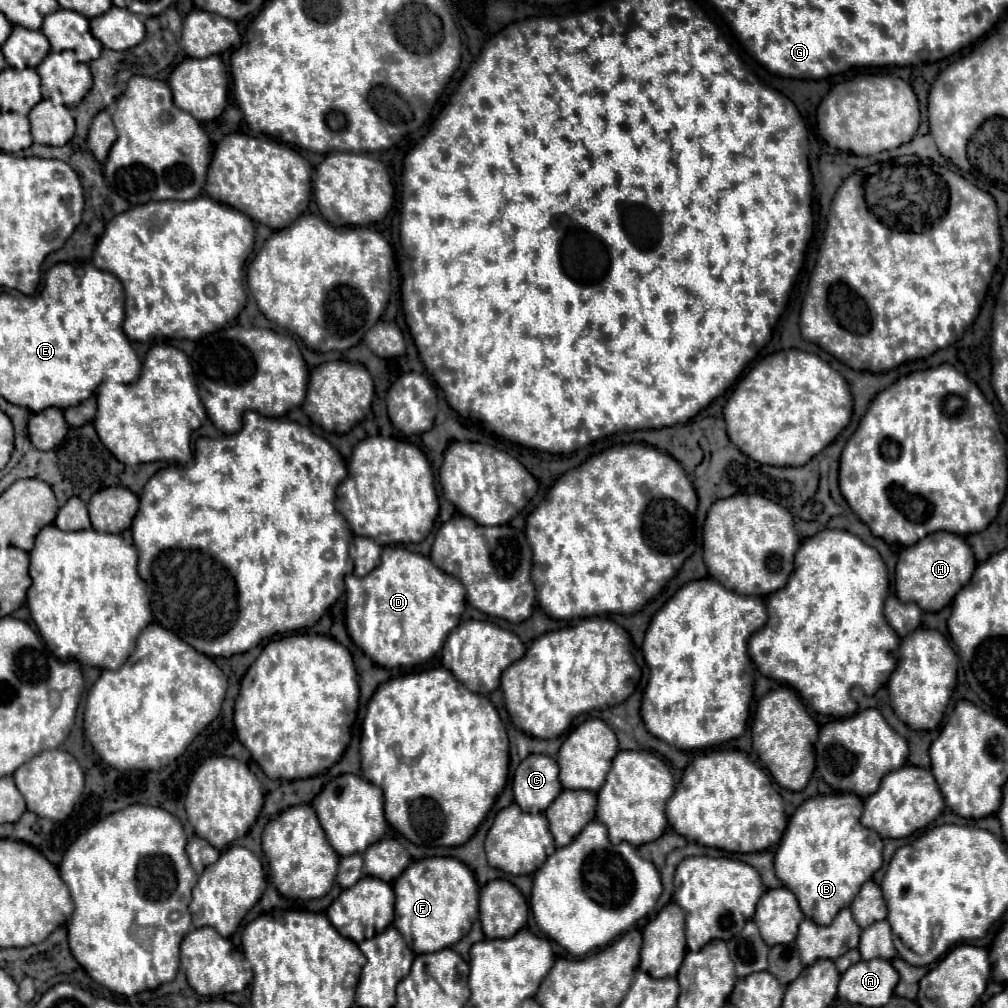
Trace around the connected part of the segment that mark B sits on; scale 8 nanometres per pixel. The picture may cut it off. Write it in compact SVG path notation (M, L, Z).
M832 793L810 797L794 811L778 843L774 855L776 877L784 883L786 889L790 889L796 895L804 915L808 919L816 919L816 923L832 923L836 911L840 911L840 907L848 907L858 895L862 883L868 881L882 865L882 839L876 831L860 823L862 805L862 797L858 797L856 793Z

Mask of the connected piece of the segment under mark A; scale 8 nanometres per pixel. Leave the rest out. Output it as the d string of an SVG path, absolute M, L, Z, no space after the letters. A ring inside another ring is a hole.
M888 959L854 963L840 979L838 997L864 1007L882 1007L890 1001L900 975Z

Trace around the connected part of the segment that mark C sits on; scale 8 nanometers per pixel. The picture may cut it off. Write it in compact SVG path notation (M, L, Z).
M528 755L512 779L514 801L522 811L544 813L548 803L562 791L558 781L556 759L548 755Z

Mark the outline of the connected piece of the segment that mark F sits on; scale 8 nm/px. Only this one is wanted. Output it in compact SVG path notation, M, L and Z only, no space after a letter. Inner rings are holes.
M426 857L410 863L392 889L396 895L394 927L418 955L452 947L478 917L478 881L470 867L454 857Z

